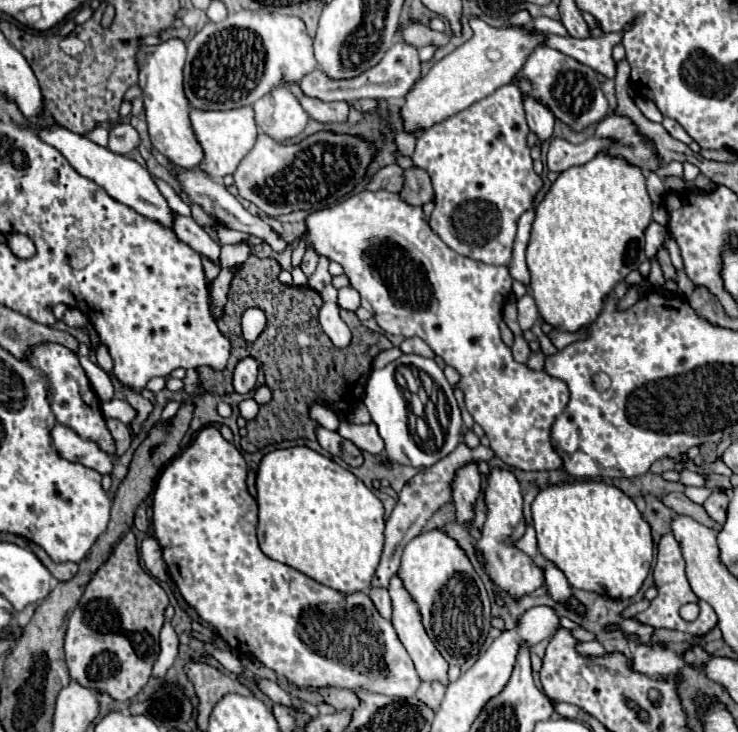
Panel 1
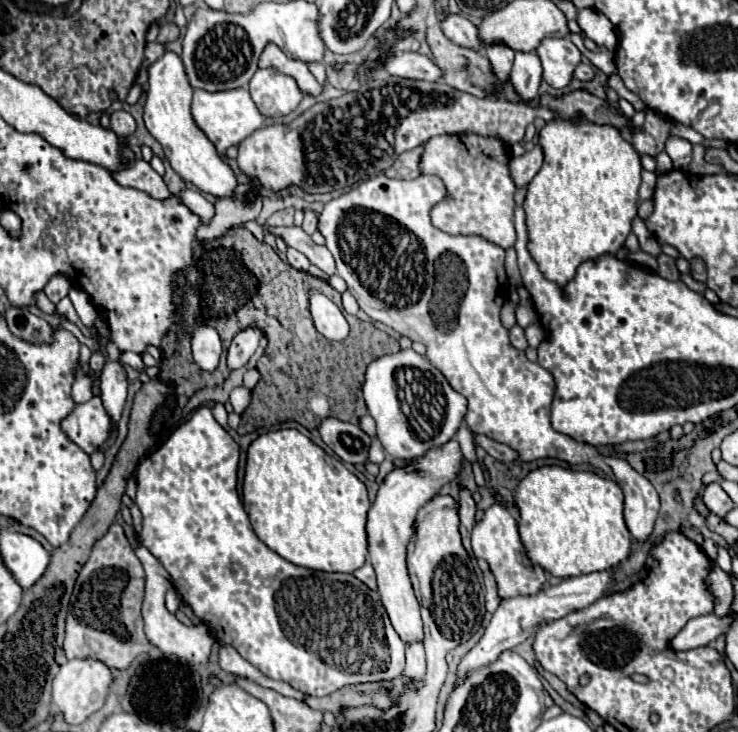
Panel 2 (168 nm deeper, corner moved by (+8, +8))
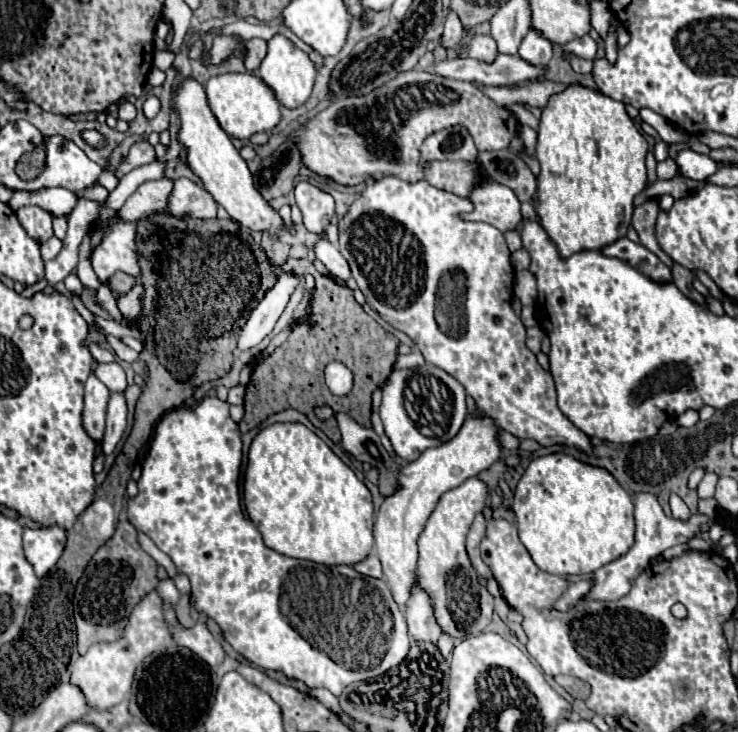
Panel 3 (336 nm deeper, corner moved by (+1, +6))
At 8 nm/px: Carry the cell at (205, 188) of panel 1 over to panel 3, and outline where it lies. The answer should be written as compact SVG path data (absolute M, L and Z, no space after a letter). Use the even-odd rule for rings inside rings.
M322 238L316 246L314 246L316 258L328 268L328 274L340 280L348 280L350 278L350 266L346 262L346 258L340 254L340 250L336 246L332 246L326 238Z

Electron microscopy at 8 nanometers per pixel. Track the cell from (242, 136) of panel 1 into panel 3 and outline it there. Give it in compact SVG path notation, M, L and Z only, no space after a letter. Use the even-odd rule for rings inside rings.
M228 72L212 76L206 84L208 104L218 118L222 130L236 138L250 138L256 132L268 132L280 122L280 102L274 98L274 90L262 82L256 74Z

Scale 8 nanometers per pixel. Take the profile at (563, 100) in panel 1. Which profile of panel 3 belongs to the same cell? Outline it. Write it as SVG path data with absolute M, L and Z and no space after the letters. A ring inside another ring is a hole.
M588 34L582 36L582 38L576 38L572 42L568 42L564 46L566 54L576 54L580 58L586 58L586 60L594 60L596 58L596 50L598 50L598 42L592 40Z

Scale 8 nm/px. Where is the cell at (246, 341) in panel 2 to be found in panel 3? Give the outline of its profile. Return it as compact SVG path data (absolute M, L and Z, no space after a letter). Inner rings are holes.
M282 272L276 280L276 284L266 292L266 296L256 304L256 308L250 312L246 326L240 332L238 348L248 350L262 342L264 336L268 336L284 312L294 288L298 286L300 276L294 272Z

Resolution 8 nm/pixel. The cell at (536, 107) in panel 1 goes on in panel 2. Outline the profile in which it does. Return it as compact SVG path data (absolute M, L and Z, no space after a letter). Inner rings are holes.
M515 52L515 64L511 70L511 84L523 104L531 104L539 98L541 62L535 52Z

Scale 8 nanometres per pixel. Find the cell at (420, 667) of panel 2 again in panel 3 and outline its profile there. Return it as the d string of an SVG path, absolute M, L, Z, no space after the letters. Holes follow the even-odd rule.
M418 580L414 582L410 590L410 598L406 602L406 620L408 620L408 630L414 640L430 640L438 642L440 636L440 626L434 622L434 606L430 602L430 596L418 586Z

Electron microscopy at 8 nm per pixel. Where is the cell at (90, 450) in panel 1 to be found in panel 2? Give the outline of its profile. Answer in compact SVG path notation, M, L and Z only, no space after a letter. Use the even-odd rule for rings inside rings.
M93 396L85 404L77 404L73 412L61 424L63 432L71 442L75 442L83 452L93 454L107 440L111 418L107 416L101 398Z

